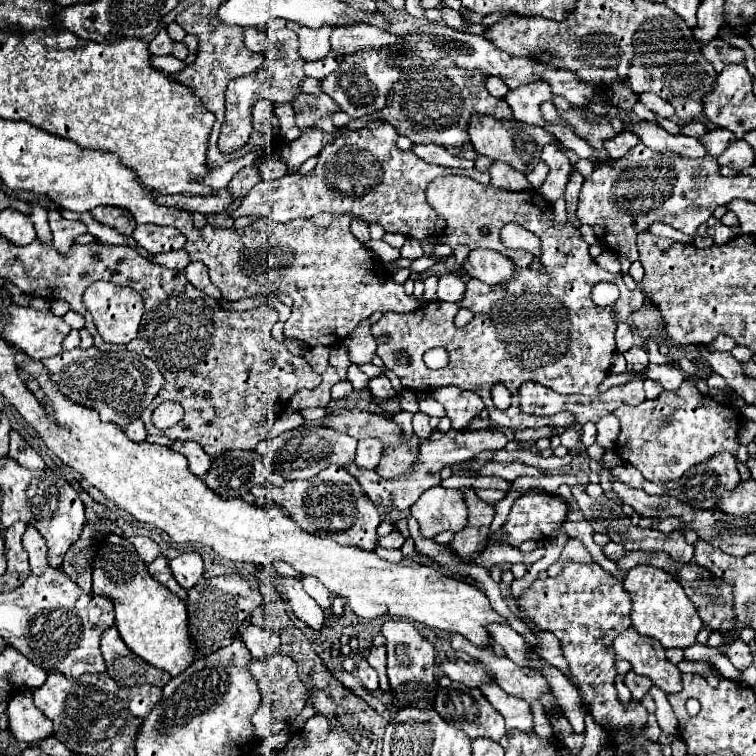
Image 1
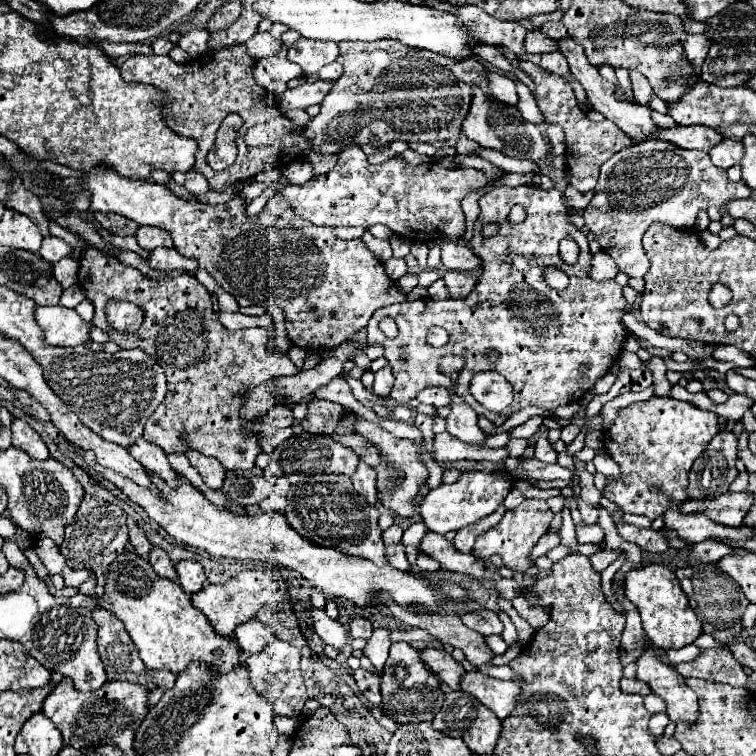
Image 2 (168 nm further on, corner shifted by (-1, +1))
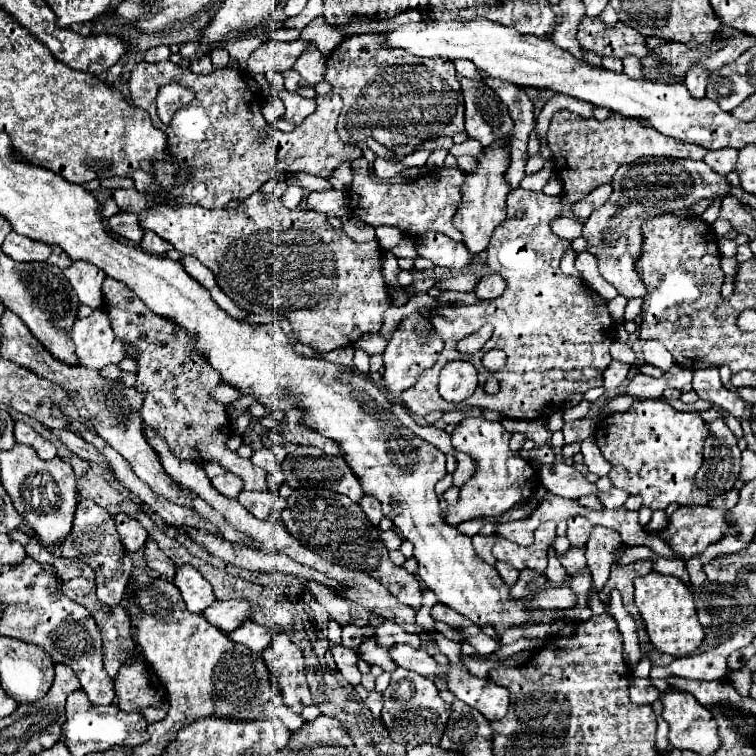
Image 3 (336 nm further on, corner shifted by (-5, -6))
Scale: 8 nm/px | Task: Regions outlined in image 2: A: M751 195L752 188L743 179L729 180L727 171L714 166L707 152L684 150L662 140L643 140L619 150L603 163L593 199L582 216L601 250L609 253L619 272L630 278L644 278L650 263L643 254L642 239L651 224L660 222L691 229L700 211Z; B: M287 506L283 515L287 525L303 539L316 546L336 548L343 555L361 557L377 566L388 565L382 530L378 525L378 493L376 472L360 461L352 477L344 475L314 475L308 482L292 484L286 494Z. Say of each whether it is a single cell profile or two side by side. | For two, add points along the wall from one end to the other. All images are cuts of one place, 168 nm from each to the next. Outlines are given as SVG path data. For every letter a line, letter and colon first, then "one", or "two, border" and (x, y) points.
A: one
B: two, border (351, 477), (353, 488), (368, 503), (375, 505)

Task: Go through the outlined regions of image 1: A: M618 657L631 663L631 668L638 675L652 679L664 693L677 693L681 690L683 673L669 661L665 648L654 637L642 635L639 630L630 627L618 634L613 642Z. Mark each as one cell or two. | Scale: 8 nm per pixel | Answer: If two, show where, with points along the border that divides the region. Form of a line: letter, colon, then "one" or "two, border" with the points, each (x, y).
A: one

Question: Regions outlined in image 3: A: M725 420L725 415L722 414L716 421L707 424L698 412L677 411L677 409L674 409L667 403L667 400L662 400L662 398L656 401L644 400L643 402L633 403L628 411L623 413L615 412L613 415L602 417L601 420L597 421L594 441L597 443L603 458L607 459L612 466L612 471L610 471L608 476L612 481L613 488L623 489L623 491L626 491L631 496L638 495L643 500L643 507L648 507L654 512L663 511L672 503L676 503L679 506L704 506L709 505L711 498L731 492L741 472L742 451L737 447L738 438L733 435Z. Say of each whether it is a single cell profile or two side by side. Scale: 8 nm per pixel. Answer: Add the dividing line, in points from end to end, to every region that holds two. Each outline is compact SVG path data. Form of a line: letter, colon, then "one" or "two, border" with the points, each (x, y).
A: two, border (708, 424), (708, 436), (703, 443), (703, 456), (694, 474), (694, 482), (710, 498)

